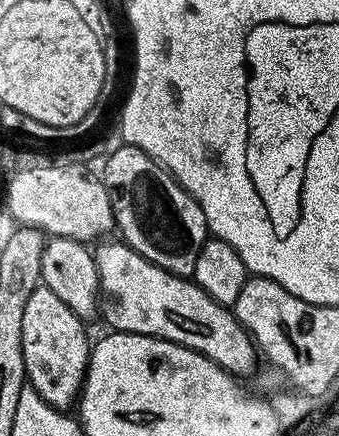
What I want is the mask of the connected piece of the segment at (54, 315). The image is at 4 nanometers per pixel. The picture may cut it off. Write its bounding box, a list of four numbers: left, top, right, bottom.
[21,284,93,410]

